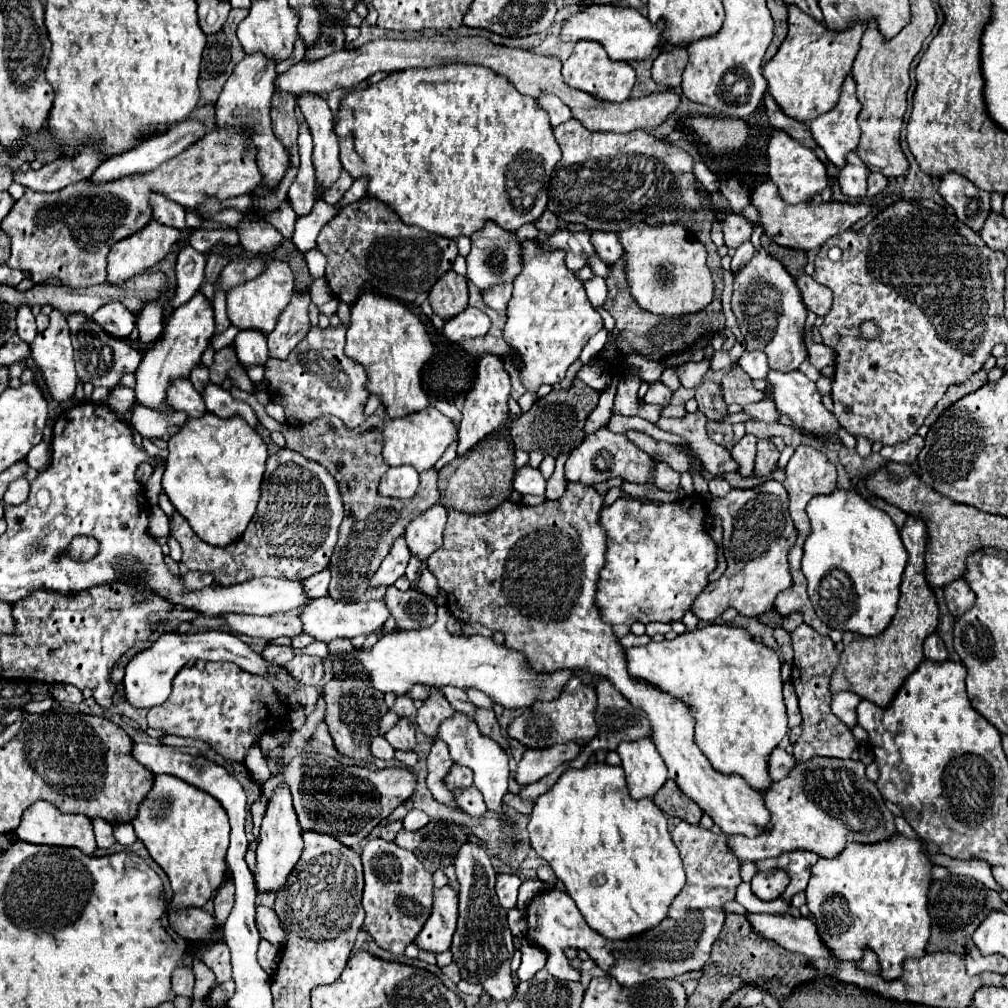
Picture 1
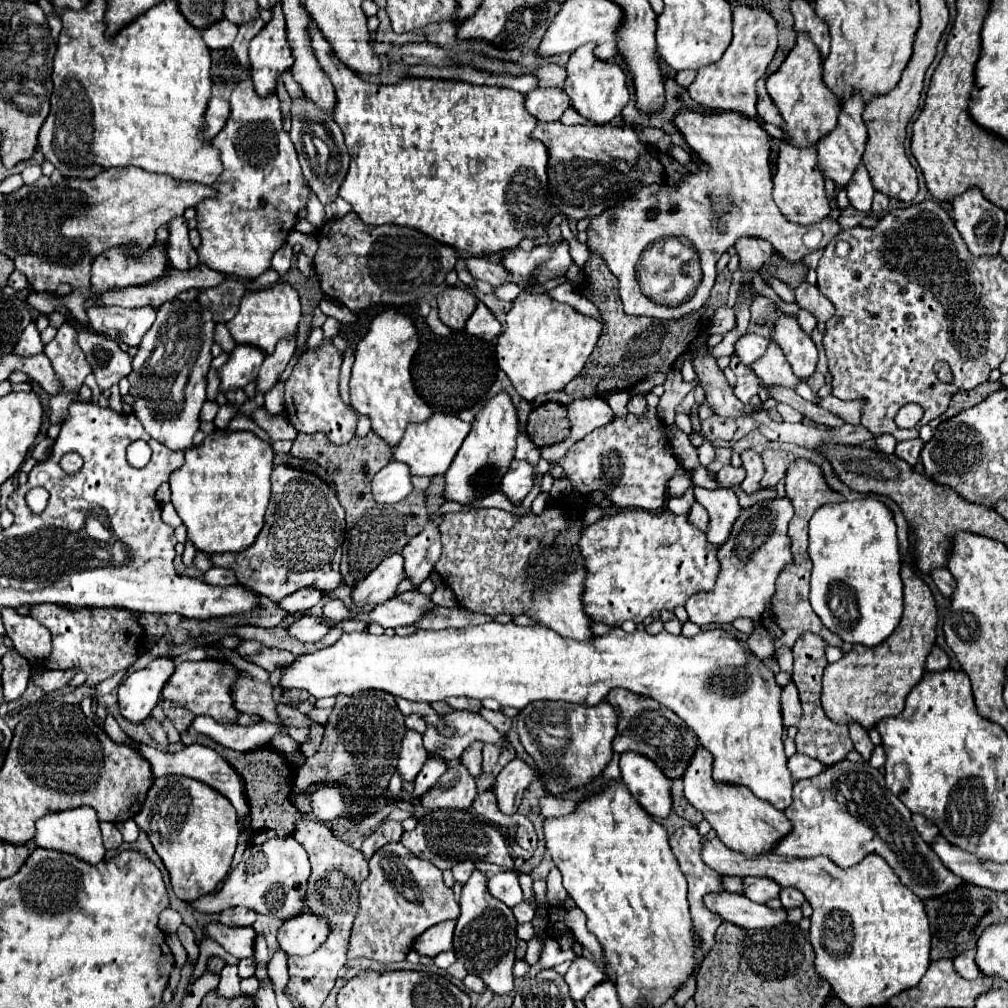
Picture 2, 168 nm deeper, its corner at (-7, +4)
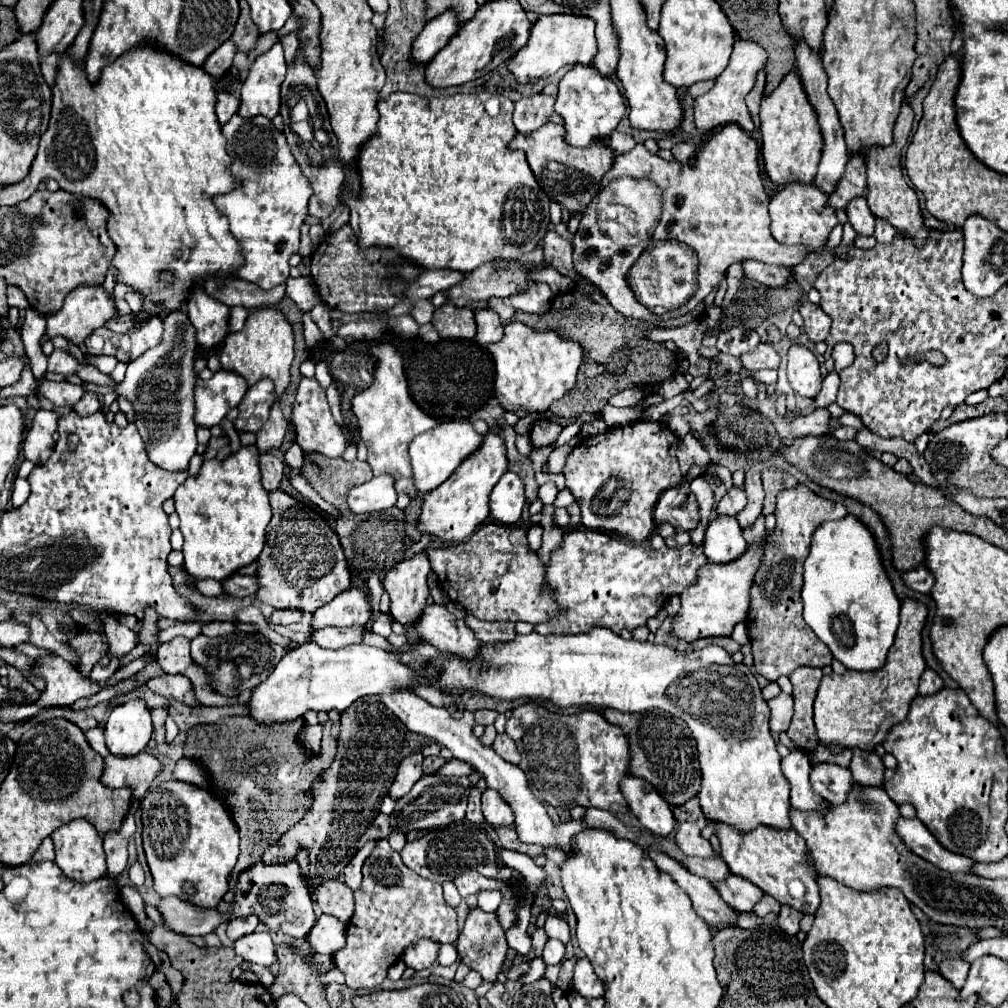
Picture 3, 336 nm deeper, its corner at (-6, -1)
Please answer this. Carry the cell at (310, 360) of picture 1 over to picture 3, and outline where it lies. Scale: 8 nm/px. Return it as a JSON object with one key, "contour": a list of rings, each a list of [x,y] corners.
{"contour":[[[302,376],[298,392],[296,392],[296,400],[292,406],[292,424],[296,428],[296,442],[300,444],[302,450],[306,452],[322,452],[324,456],[336,458],[342,456],[346,450],[346,436],[342,432],[342,428],[336,424],[328,400],[326,400],[326,390],[318,384],[316,378],[306,378]]]}

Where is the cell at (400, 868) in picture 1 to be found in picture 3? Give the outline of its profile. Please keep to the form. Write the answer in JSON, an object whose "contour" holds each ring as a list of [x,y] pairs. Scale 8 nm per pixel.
{"contour":[[[380,840],[376,844],[376,848],[372,850],[372,854],[368,856],[368,860],[364,862],[362,868],[364,880],[362,886],[354,892],[354,904],[356,904],[356,912],[348,924],[348,934],[346,934],[346,946],[342,950],[338,950],[332,958],[334,958],[334,966],[346,976],[346,986],[354,988],[354,990],[370,990],[382,984],[382,980],[386,978],[388,970],[392,964],[396,964],[402,956],[402,952],[414,944],[420,938],[432,938],[438,942],[448,942],[454,944],[456,936],[458,936],[458,922],[456,922],[456,912],[452,906],[448,906],[442,898],[442,886],[434,884],[422,876],[418,876],[416,872],[412,872],[400,858],[400,854],[396,850],[390,848],[388,840]]]}

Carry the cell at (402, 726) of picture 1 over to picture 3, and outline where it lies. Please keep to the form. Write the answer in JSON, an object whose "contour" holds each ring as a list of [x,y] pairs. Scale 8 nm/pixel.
{"contour":[[[412,752],[410,756],[406,756],[398,768],[398,774],[394,778],[394,784],[390,788],[390,796],[398,800],[405,796],[424,774],[422,770],[422,760],[424,756],[420,752]]]}

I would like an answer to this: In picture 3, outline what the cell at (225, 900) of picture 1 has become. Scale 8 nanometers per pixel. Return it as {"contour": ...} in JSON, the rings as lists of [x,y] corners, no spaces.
{"contour":[[[246,916],[246,918],[234,918],[228,922],[228,930],[226,930],[226,936],[234,942],[246,934],[252,934],[258,926],[258,918],[256,916]]]}

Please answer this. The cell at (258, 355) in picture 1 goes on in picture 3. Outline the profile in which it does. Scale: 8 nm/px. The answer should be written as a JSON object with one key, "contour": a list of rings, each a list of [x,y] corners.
{"contour":[[[218,370],[210,380],[198,380],[196,384],[196,424],[214,426],[230,408],[238,406],[248,390],[248,382],[242,374],[232,370]]]}

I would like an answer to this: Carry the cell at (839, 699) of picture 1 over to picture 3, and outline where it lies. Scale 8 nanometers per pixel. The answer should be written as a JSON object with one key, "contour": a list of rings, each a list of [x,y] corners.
{"contour":[[[852,748],[854,758],[850,764],[854,782],[862,782],[866,786],[882,786],[884,764],[876,752],[864,752],[860,748]]]}

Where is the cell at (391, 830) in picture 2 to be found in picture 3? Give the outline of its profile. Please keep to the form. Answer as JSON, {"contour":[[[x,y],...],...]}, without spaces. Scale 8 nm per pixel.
{"contour":[[[368,840],[368,842],[356,852],[356,856],[350,860],[350,864],[344,868],[344,880],[346,880],[346,884],[348,884],[352,890],[356,890],[356,888],[360,886],[360,882],[362,882],[362,864],[364,864],[364,860],[370,856],[370,852],[374,850],[376,844],[378,844],[378,840]]]}

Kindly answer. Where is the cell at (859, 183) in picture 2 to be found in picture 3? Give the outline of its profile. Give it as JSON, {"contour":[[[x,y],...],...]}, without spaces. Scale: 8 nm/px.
{"contour":[[[856,196],[854,200],[850,200],[850,204],[846,206],[846,214],[852,228],[858,234],[864,234],[864,236],[874,234],[874,214],[870,212],[864,196]]]}

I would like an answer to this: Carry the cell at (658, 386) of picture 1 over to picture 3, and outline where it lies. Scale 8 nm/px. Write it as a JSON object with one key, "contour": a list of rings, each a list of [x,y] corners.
{"contour":[[[636,420],[626,426],[608,428],[604,434],[582,440],[568,454],[564,466],[566,488],[576,496],[582,508],[582,524],[590,530],[614,532],[634,542],[646,540],[654,530],[654,506],[660,494],[682,482],[682,472],[676,460],[678,442],[680,442],[678,436],[666,424],[650,422],[650,420]]]}

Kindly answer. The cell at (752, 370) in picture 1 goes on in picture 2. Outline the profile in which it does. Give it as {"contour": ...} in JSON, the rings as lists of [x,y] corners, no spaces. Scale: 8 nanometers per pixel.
{"contour":[[[747,333],[747,335],[739,337],[739,341],[735,343],[735,355],[739,357],[739,361],[741,361],[743,365],[751,367],[751,363],[765,353],[767,345],[769,345],[769,341],[763,339],[761,335]]]}

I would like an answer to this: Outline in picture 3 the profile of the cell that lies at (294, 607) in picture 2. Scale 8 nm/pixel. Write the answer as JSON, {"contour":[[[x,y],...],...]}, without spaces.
{"contour":[[[274,610],[270,620],[274,624],[292,624],[292,622],[300,622],[302,616],[304,616],[304,612],[300,612],[300,610]]]}

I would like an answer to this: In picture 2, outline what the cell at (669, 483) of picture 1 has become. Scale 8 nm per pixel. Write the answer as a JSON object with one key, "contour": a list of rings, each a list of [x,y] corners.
{"contour":[[[679,469],[679,471],[671,477],[669,487],[667,487],[667,493],[669,493],[669,497],[681,497],[681,495],[685,495],[685,491],[687,491],[689,487],[691,487],[689,475],[685,473],[685,469]]]}

